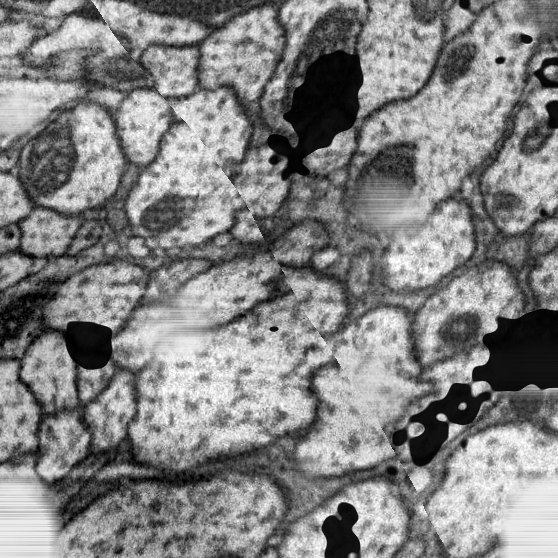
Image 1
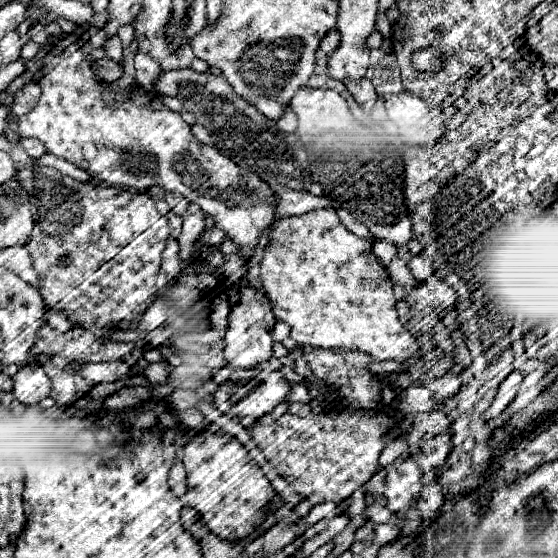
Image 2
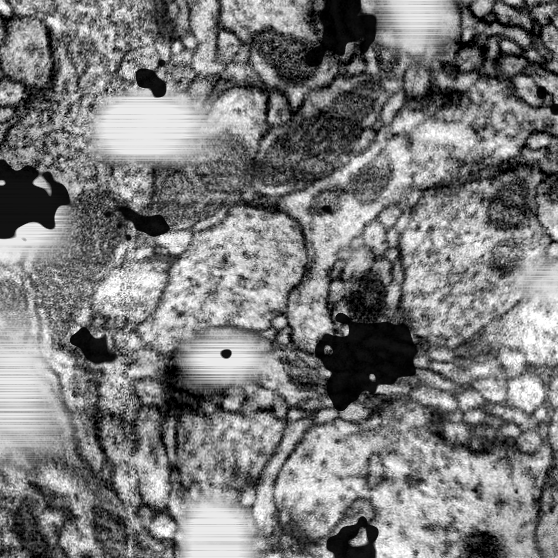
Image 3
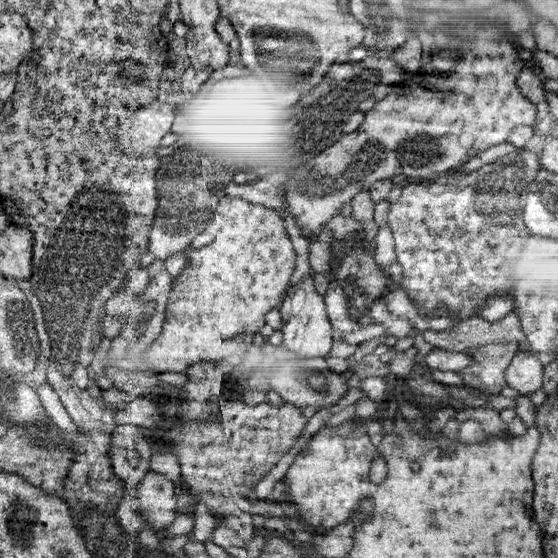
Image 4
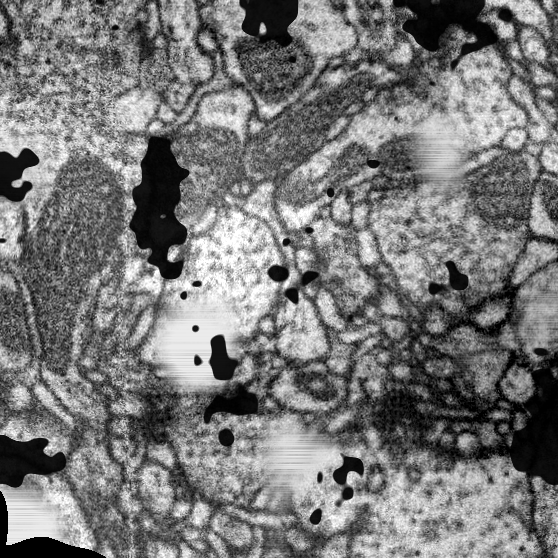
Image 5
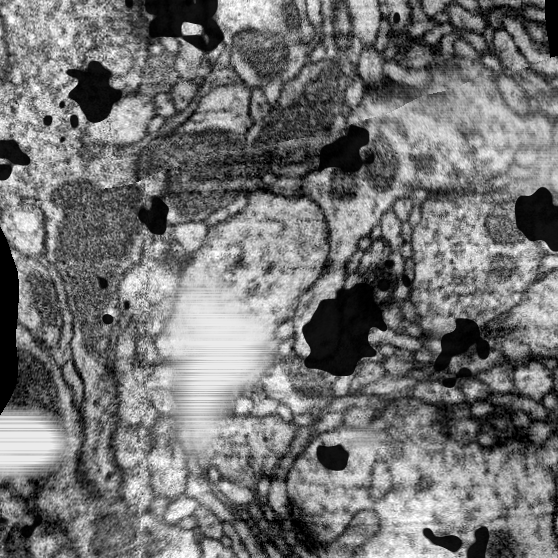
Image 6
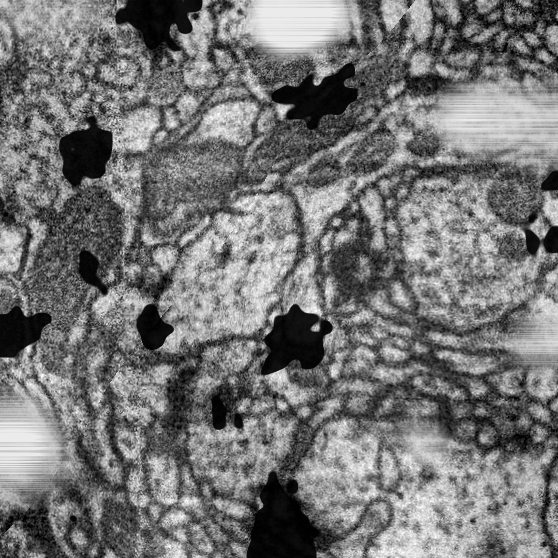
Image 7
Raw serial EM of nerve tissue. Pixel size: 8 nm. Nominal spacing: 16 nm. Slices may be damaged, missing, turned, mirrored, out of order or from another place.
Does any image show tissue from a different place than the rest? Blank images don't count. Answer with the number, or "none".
1

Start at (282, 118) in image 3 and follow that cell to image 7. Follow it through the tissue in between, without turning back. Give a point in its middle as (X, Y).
(265, 124)

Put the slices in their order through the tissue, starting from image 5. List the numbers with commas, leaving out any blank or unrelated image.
5, 4, 2, 7, 6, 3

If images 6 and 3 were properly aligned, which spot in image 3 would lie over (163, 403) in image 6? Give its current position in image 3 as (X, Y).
(147, 393)

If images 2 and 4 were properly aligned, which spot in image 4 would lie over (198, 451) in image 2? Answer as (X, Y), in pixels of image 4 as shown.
(357, 440)

